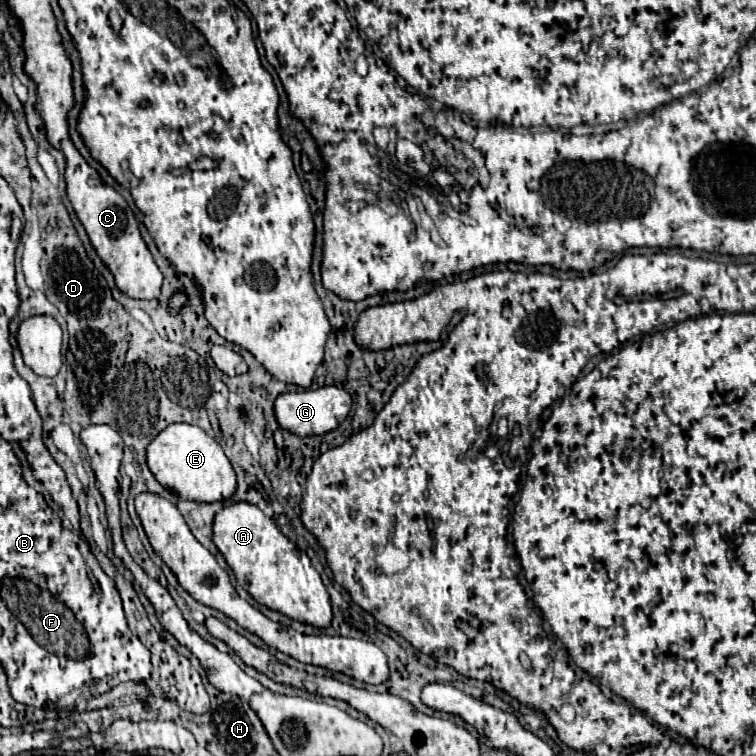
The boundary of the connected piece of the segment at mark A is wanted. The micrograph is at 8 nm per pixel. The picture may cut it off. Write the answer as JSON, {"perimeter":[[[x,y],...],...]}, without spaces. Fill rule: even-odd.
{"perimeter":[[[232,504],[222,508],[214,520],[212,540],[232,568],[238,584],[256,602],[302,624],[316,628],[330,626],[332,606],[320,574],[310,564],[306,552],[296,548],[260,508],[254,504]]]}

